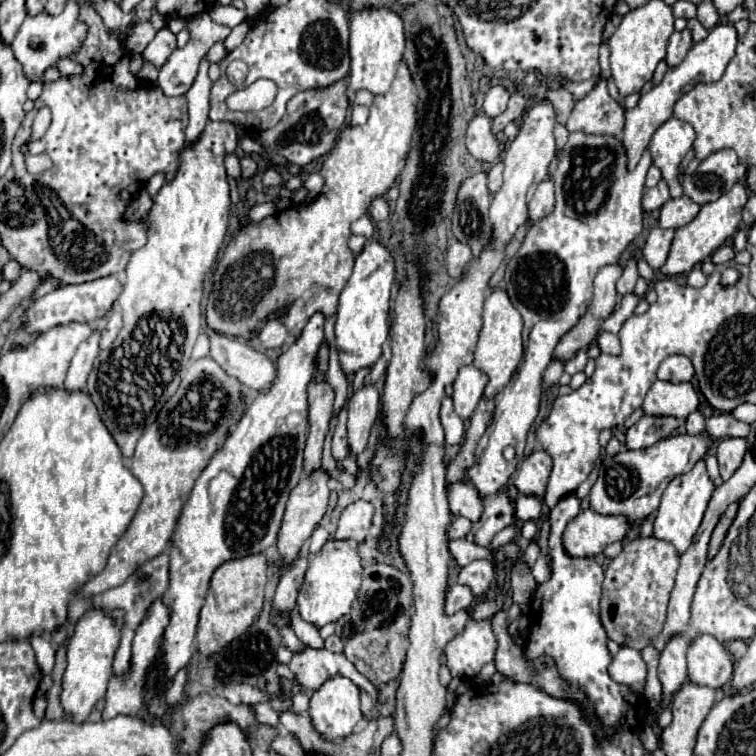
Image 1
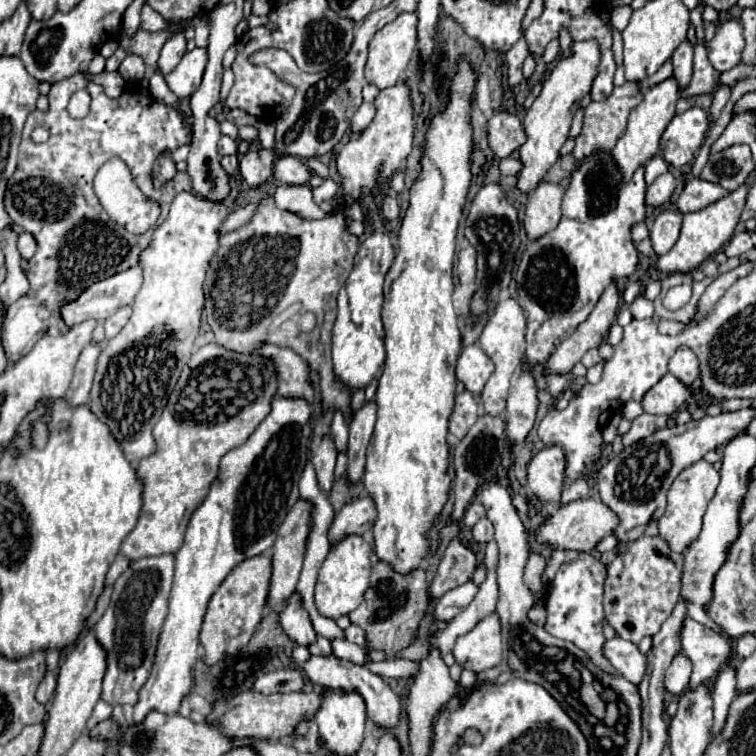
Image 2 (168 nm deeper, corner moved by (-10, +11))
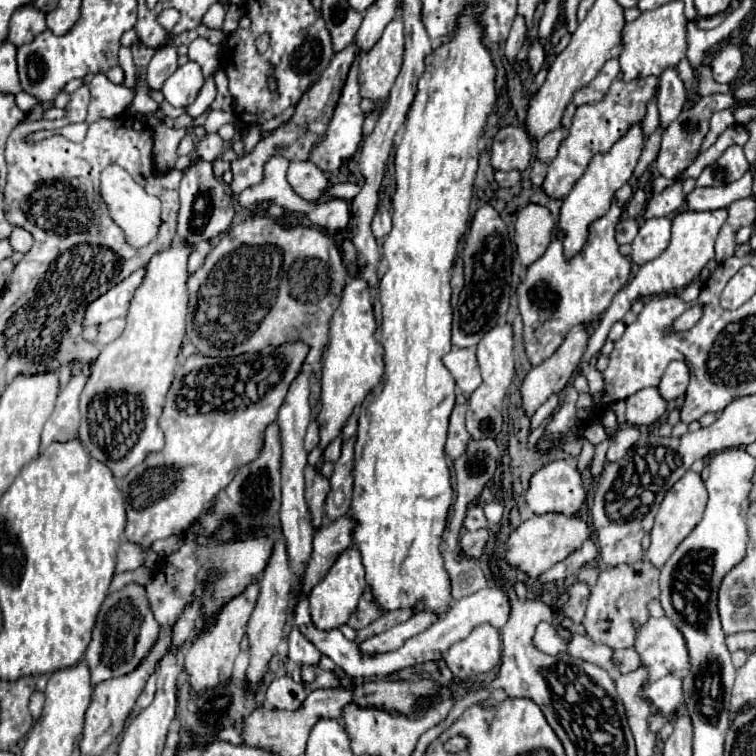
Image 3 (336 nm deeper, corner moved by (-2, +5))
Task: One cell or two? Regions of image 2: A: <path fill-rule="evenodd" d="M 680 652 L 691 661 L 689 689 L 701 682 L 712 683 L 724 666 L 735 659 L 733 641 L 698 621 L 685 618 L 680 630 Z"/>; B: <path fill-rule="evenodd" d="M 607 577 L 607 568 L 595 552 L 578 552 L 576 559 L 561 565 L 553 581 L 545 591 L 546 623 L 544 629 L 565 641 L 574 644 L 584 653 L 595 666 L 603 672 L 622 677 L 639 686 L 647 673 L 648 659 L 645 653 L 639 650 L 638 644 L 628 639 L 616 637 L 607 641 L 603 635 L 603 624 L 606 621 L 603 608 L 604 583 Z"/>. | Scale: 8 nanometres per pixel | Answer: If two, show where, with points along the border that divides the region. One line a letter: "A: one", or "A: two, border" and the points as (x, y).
A: one
B: two, border (606, 640), (602, 647), (603, 655), (618, 673)

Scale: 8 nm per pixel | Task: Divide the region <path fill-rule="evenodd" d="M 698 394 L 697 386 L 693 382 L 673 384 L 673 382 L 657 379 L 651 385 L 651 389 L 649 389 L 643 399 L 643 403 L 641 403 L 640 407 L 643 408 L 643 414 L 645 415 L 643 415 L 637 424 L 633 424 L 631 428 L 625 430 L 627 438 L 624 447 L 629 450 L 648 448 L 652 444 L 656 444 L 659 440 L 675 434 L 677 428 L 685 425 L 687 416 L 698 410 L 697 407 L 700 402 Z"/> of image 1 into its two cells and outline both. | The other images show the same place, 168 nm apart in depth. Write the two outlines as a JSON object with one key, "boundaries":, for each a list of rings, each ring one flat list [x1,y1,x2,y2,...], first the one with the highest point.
{"boundaries":[[[656,380,647,392,641,408,646,416,671,416,687,419,698,410,699,392,693,382,673,384]],[[643,415,637,424,633,424,626,431,624,447,629,450,648,448,659,440,675,434,677,428,685,425,686,419,671,416,646,416]]]}

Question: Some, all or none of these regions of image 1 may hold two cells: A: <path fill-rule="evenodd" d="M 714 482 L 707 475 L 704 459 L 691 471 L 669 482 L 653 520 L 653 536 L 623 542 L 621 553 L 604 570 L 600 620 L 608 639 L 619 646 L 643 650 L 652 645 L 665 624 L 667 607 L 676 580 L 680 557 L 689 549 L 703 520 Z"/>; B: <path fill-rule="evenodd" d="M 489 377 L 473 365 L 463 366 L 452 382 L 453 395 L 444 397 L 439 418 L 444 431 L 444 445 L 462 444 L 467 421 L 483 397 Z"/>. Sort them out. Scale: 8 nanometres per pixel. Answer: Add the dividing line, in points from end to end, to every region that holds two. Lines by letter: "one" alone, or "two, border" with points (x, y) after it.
A: two, border (653, 536), (668, 541), (679, 557)
B: two, border (451, 397), (454, 411), (466, 422)

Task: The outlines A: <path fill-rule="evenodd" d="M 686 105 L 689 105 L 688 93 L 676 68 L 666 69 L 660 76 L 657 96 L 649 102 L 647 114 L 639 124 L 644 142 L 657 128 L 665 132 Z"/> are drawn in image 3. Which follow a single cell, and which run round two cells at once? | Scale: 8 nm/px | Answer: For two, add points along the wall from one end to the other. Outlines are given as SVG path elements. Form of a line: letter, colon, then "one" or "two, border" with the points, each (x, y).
A: two, border (656, 98), (655, 104), (658, 109), (658, 125), (660, 127)

